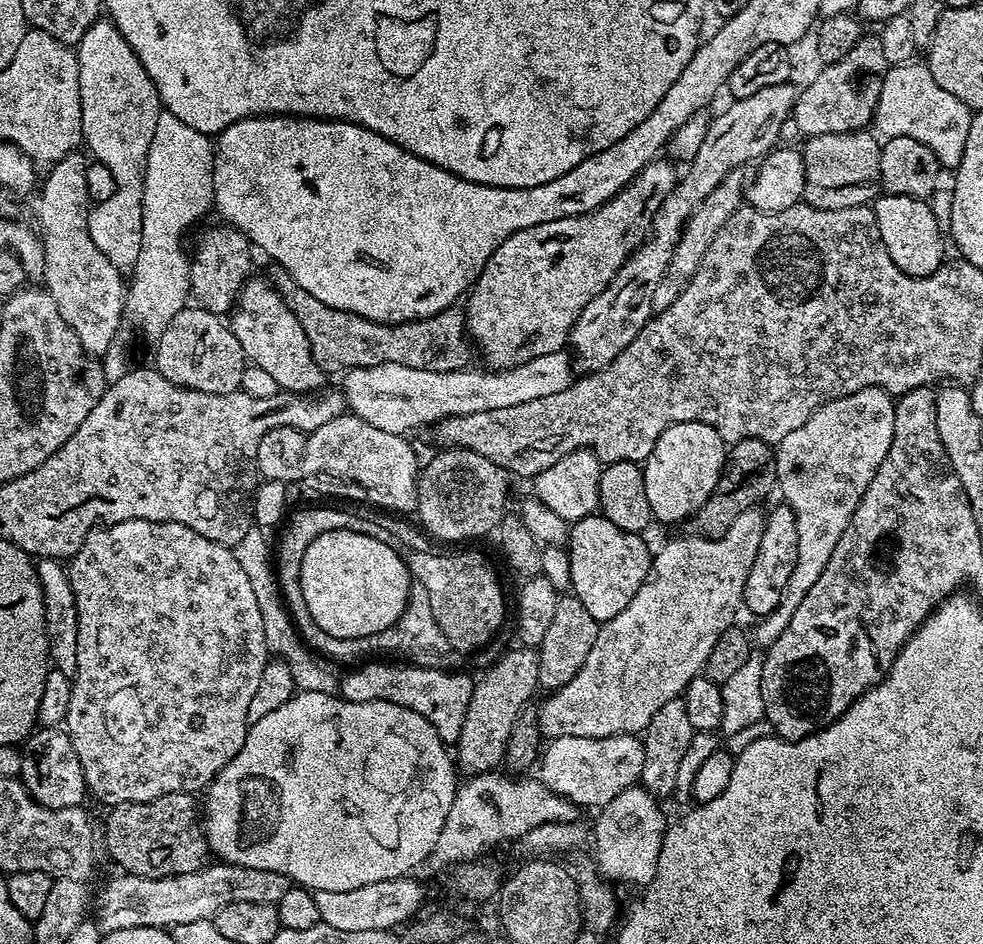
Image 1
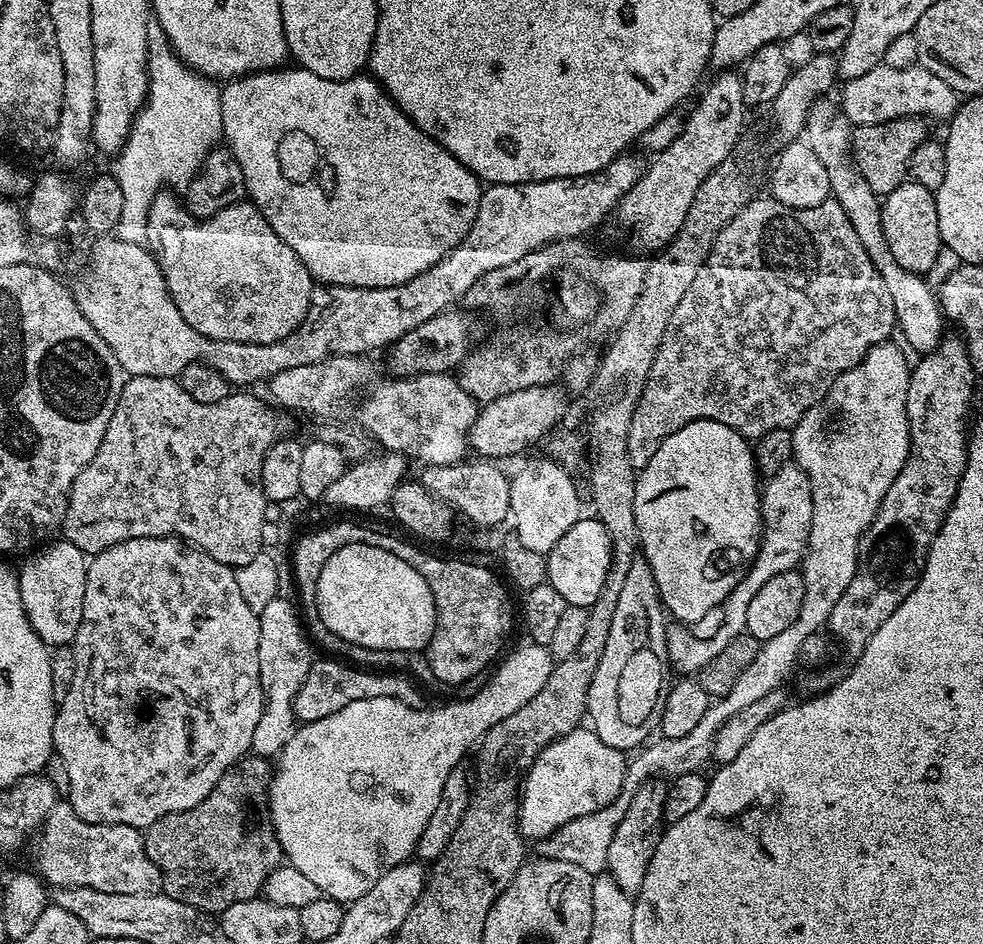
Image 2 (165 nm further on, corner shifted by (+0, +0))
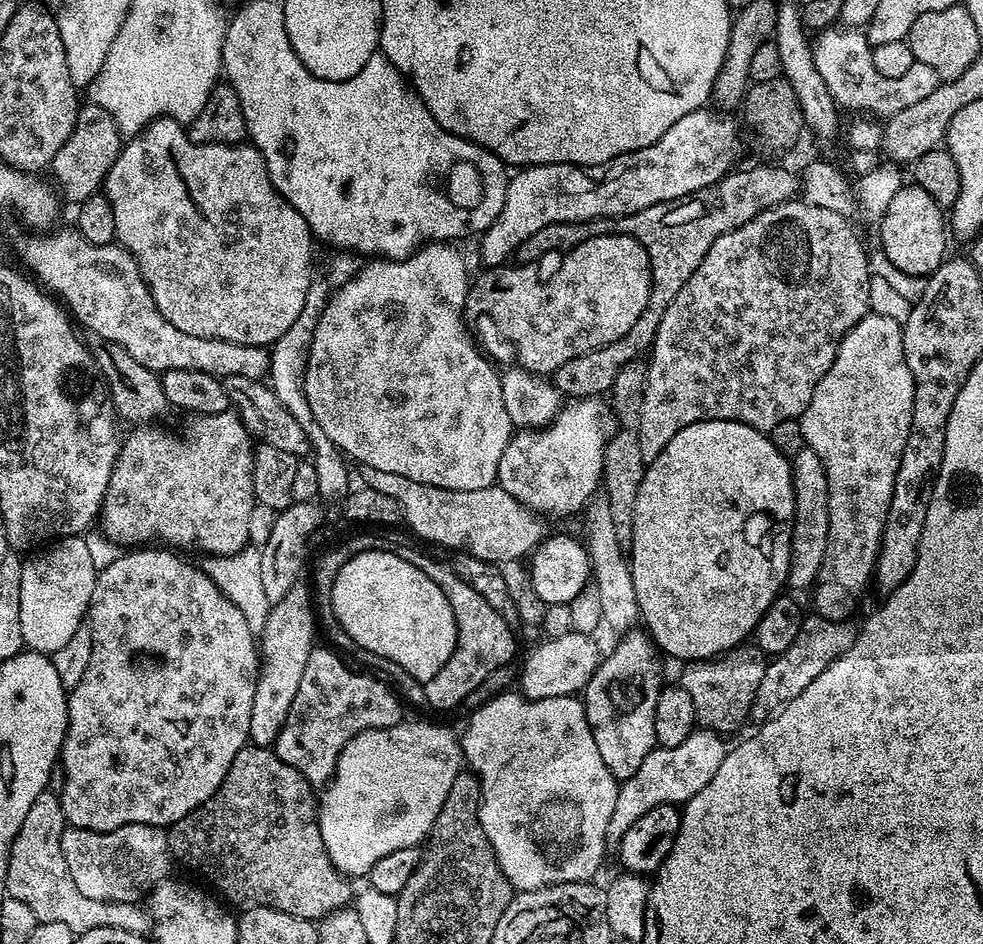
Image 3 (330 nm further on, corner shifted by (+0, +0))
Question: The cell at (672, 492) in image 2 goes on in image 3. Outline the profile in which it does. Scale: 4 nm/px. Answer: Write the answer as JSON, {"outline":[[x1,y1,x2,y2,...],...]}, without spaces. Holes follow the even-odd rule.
{"outline":[[703,420,686,426,686,430,678,430,678,434,674,434,674,438,666,442,666,450,662,450,658,458,647,461,644,477,638,486,638,498,634,498,632,515,630,563,634,578,634,594,638,598,640,620,657,649,665,657,673,656,674,659,680,660,679,662,691,662,711,660,713,656,721,656,723,652,739,648,745,643,755,633,762,614,766,614,768,607,776,601,776,597,781,595,782,589,787,585,795,521,792,465,789,457,776,449,771,435,733,420]]}

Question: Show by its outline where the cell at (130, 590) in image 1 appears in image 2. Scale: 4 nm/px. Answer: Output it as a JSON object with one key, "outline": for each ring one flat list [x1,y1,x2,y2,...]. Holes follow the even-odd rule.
{"outline":[[147,536,130,538,95,553,87,561,85,604,82,634,74,640,76,653,76,682,73,702,64,702,56,709,52,747,55,755,64,760,69,790,66,803,86,822,95,824,121,824,131,828,146,829,158,818,178,810,190,810,218,786,222,774,249,755,254,729,264,709,264,691,258,670,258,634,260,617,242,598,238,590,236,569,218,562,198,548,175,536]]}

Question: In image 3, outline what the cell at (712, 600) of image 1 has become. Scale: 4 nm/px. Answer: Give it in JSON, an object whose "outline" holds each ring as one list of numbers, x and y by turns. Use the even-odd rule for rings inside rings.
{"outline":[[804,447,802,451,791,457,792,481,794,482,794,502,796,503,796,521,792,531,792,561,794,562,794,590,811,589,822,570,822,562,826,558,826,542,830,534,830,490,826,482,826,470,822,466,822,458,814,454,814,450]]}

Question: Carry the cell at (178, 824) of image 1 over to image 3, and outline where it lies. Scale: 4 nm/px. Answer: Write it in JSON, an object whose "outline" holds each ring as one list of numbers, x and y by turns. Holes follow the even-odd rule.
{"outline":[[246,746,242,750,238,750,226,778,222,778,220,789,214,794,210,794,210,798,206,798,206,802,201,808,195,808,190,814,182,817,177,824,171,825,167,829,168,847,172,853,173,861,180,863,181,860,182,863,189,864,190,867,204,872,205,878,221,892,219,895,233,909,273,908,274,910,282,910,282,914,294,914,294,918,319,922,334,910,345,907,353,899,354,889,352,890,351,886,348,885,351,884,349,877,337,870,334,862,330,862,330,854,326,854,326,846,322,842,322,830,320,829,318,796,317,793,312,792,315,792,313,785,308,783,307,778,298,770,294,770,294,766,286,766,286,762,282,762,282,758,278,758,278,754,271,747]]}

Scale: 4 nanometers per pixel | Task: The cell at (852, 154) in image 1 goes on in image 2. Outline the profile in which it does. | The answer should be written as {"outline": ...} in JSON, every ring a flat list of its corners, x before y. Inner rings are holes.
{"outline":[[903,116,877,124,858,124,852,129,852,155,857,171,870,184,877,196,888,196,909,179,908,163,914,150,929,139,929,125,915,116]]}

